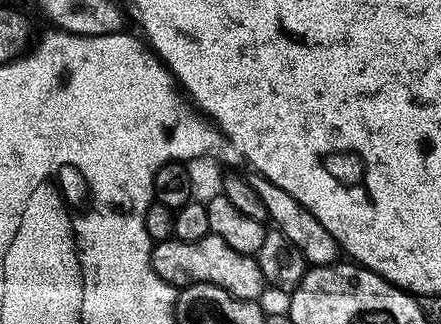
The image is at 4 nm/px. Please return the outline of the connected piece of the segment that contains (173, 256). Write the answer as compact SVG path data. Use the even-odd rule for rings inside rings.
M213 234L200 238L200 242L159 240L150 249L150 264L156 274L164 278L164 282L179 290L187 288L189 284L211 284L220 286L220 290L241 300L258 300L262 288L267 287L257 259L243 258L241 252L232 250L227 242Z

